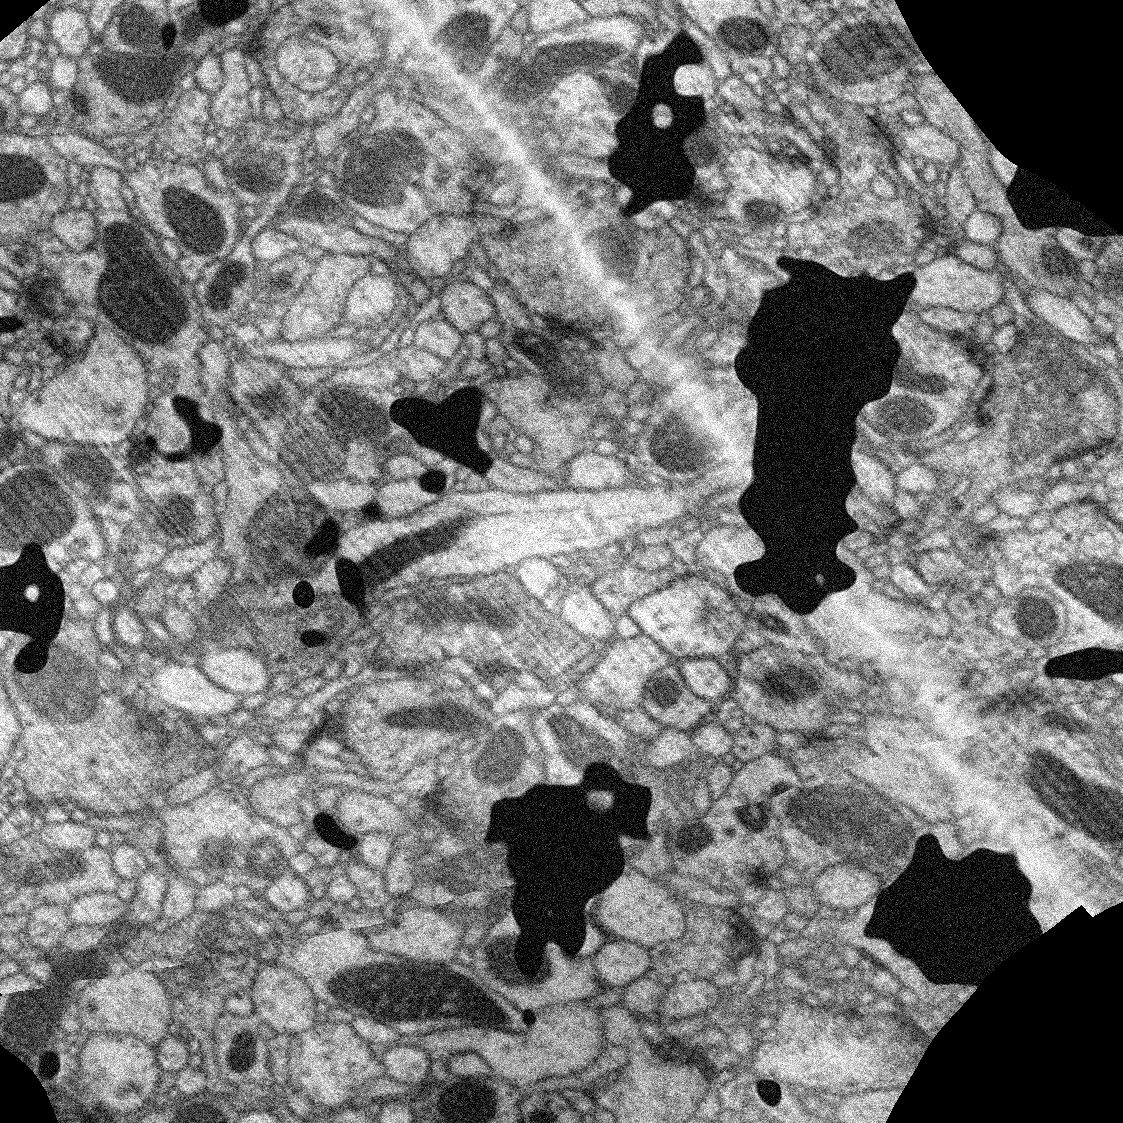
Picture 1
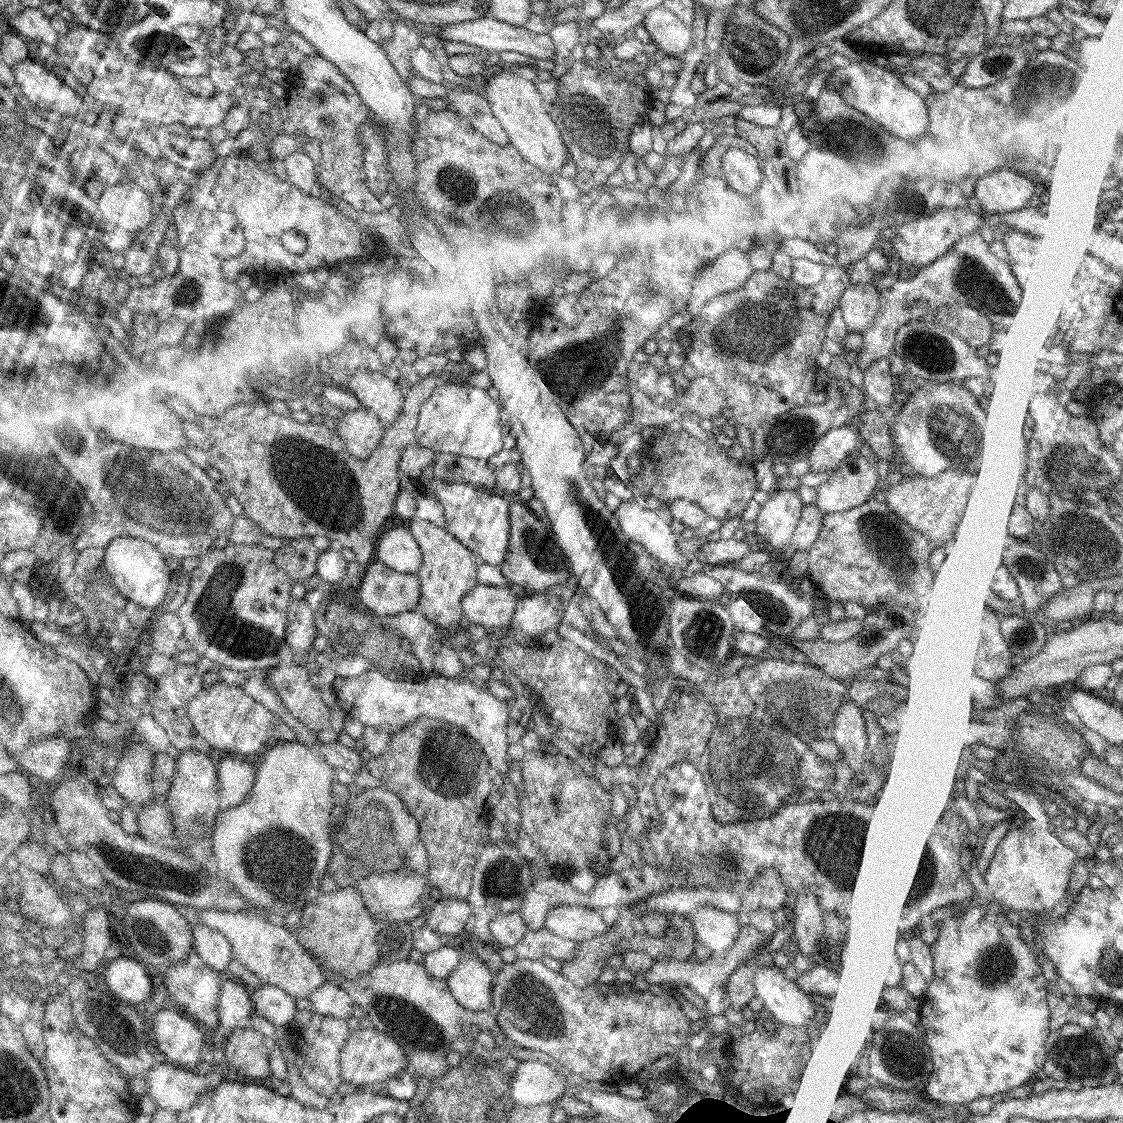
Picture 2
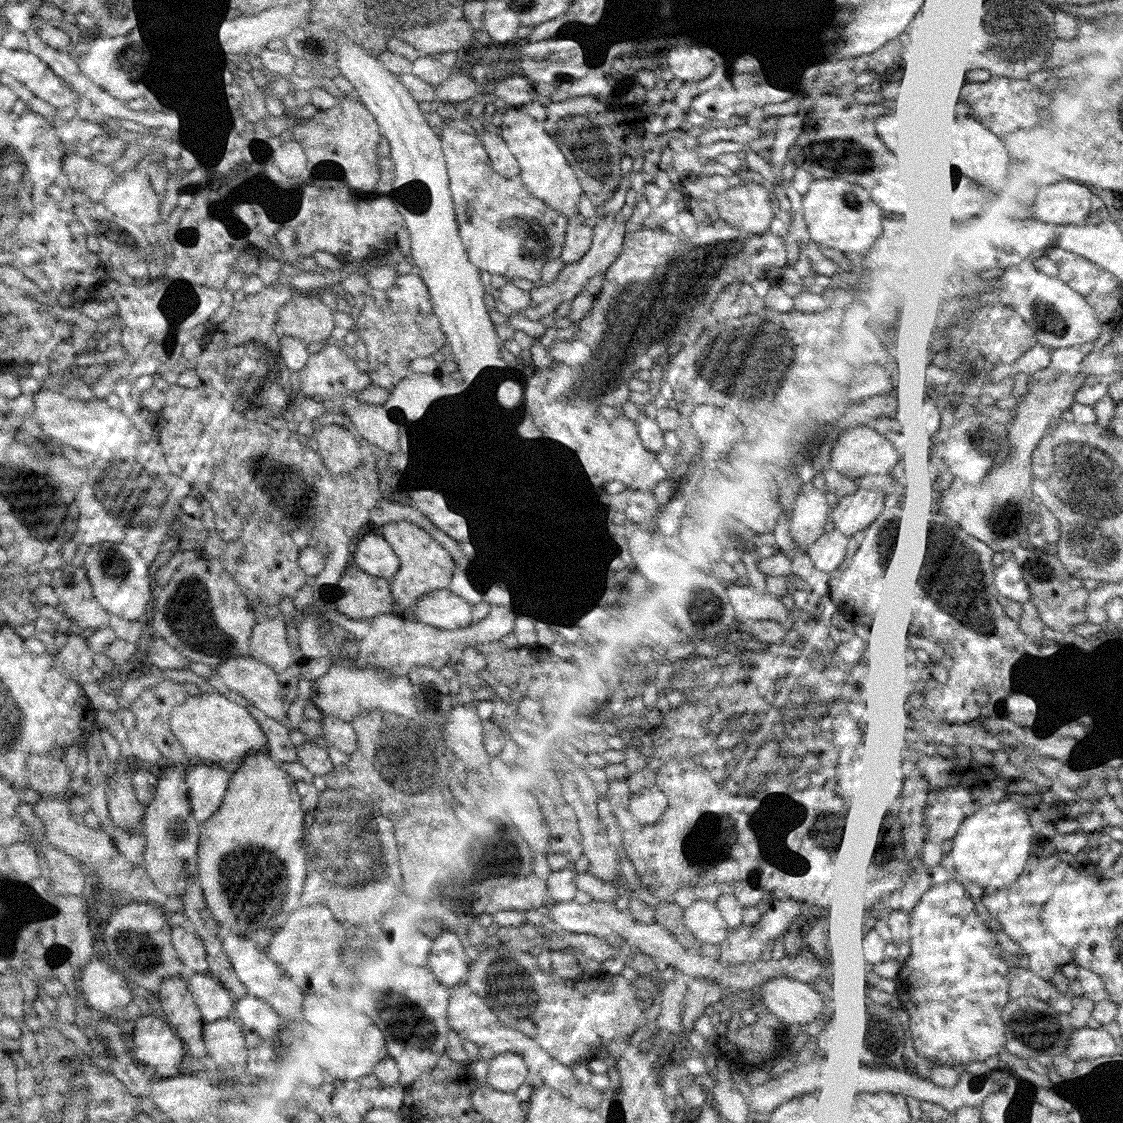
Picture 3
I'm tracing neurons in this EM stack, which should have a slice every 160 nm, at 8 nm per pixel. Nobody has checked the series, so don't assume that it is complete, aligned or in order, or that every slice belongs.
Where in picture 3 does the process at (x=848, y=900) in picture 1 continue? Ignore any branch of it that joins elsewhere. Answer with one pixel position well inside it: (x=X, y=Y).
(x=122, y=581)

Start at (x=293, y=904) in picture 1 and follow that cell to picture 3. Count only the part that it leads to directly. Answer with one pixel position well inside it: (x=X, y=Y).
(x=448, y=960)

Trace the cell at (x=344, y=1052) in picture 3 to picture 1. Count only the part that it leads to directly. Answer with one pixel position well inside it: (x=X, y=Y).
(x=285, y=1003)

